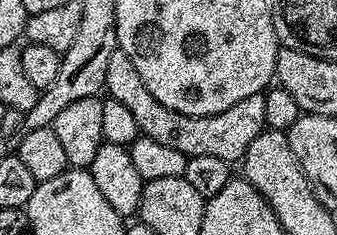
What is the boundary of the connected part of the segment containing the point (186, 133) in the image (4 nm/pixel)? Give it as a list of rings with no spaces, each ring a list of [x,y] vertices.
[[[118,49],[113,53],[113,57],[109,57],[109,66],[105,69],[105,91],[110,98],[121,101],[121,105],[129,108],[129,113],[137,120],[140,135],[153,137],[153,141],[157,141],[161,145],[169,145],[189,157],[221,157],[221,161],[232,165],[238,164],[243,158],[245,149],[249,149],[249,144],[257,138],[257,133],[261,133],[267,127],[265,94],[245,97],[241,101],[237,101],[237,105],[229,105],[229,109],[212,115],[186,115],[161,105],[161,101],[157,101],[153,97],[153,93],[149,93],[149,89],[145,89],[145,81],[141,81],[141,73],[137,73],[137,69],[133,69],[133,61],[129,61],[127,54]]]

